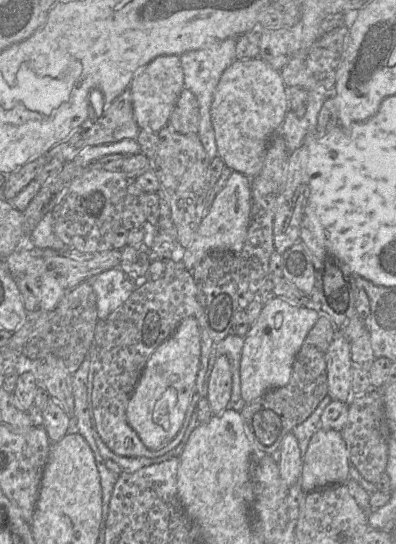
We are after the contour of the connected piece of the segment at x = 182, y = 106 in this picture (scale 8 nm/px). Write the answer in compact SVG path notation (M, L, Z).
M190 90L181 91L167 125L180 134L197 134L199 106Z

